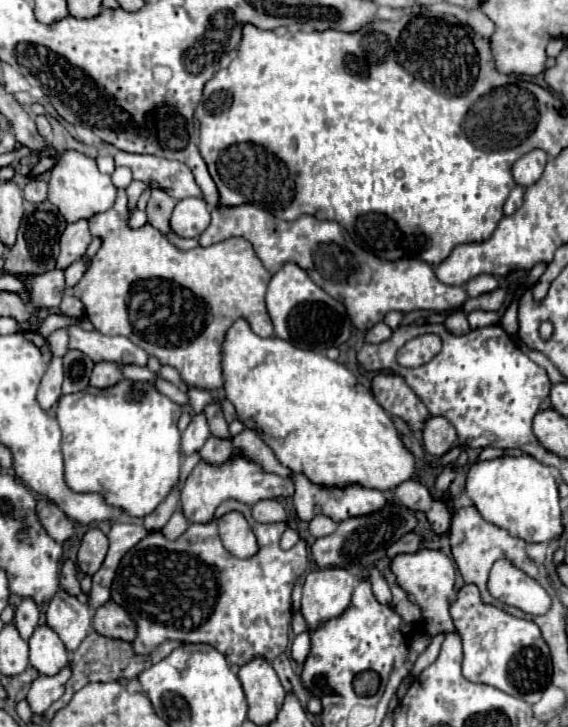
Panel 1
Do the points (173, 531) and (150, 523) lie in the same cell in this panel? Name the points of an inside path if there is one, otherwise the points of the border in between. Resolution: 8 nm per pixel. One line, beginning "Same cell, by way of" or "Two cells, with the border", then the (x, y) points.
Two cells, with the border (160, 531), (167, 524), (167, 521), (169, 521), (171, 515), (180, 508)

